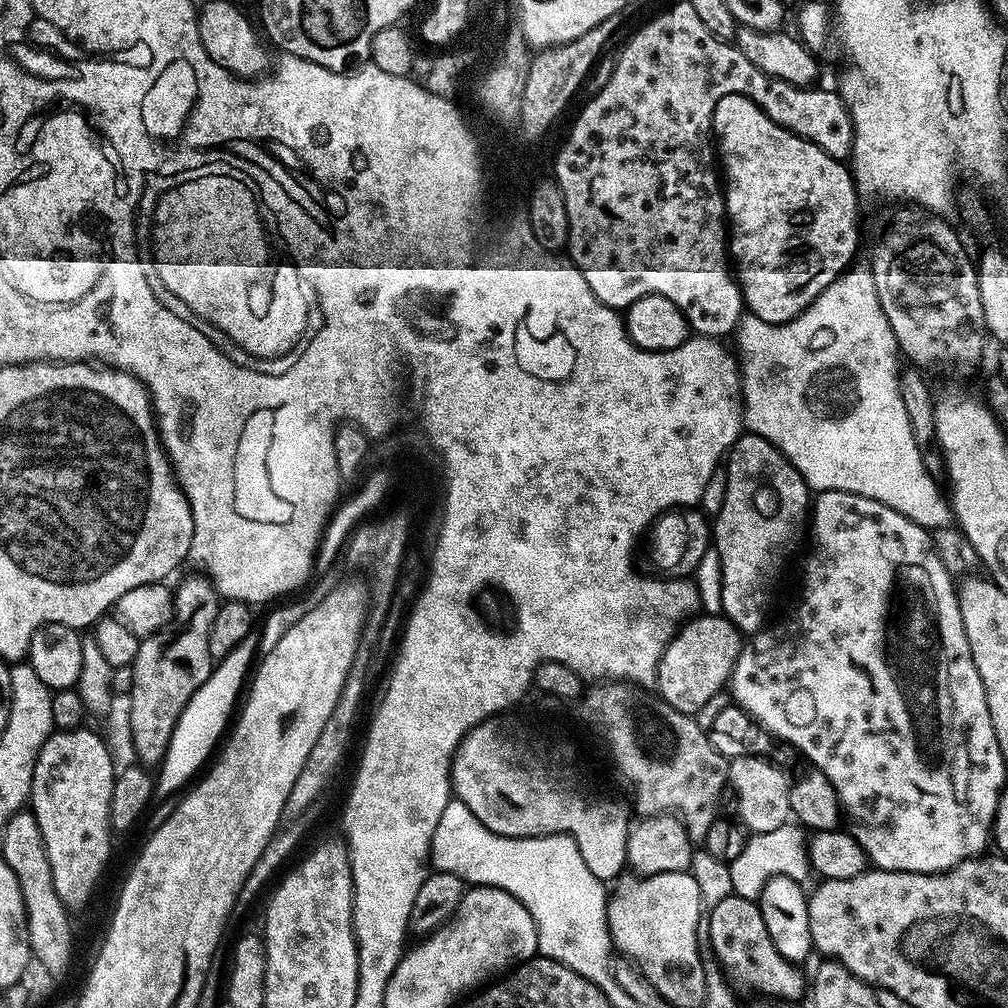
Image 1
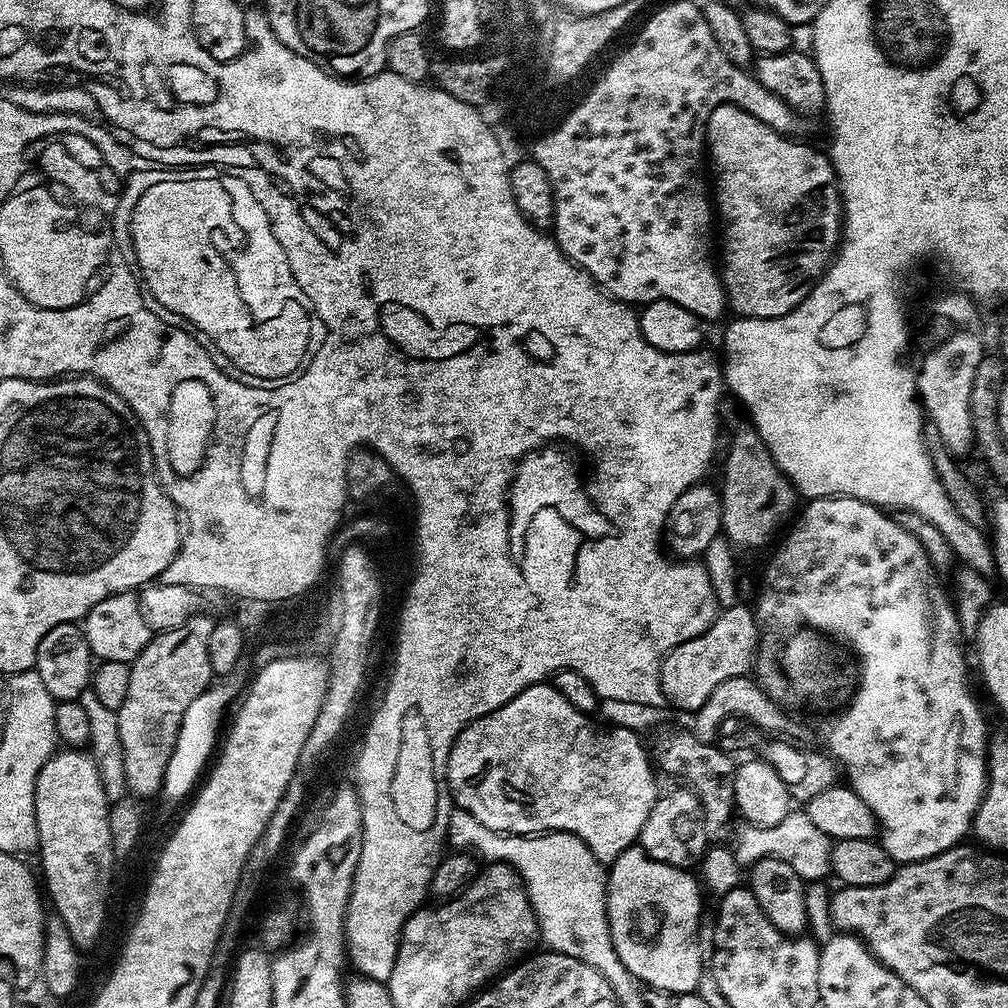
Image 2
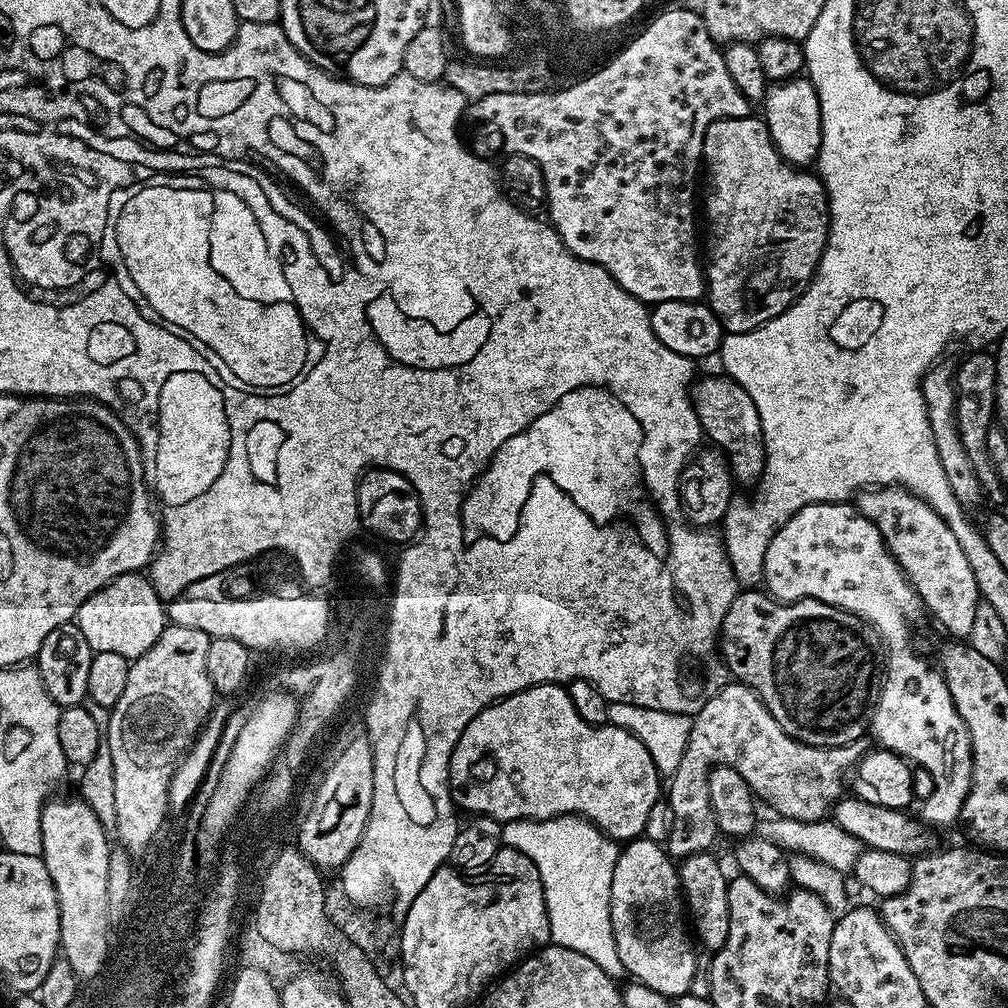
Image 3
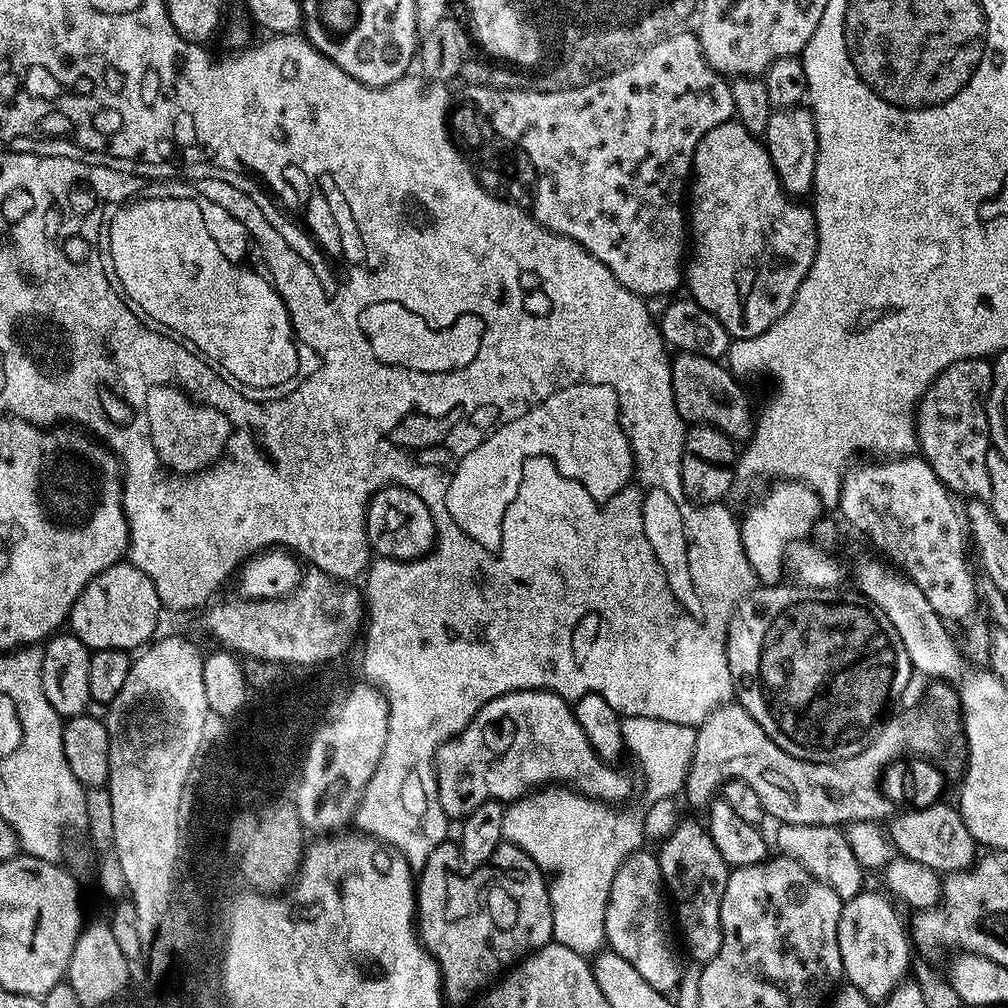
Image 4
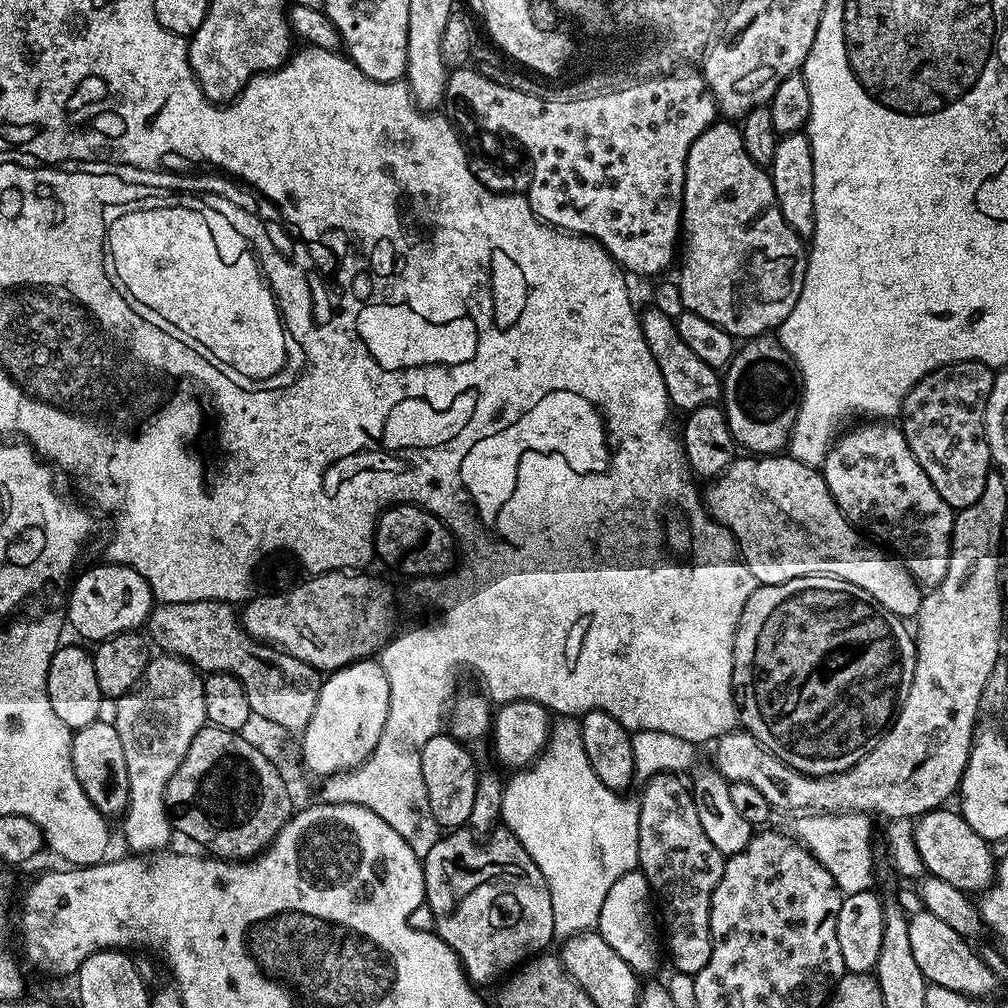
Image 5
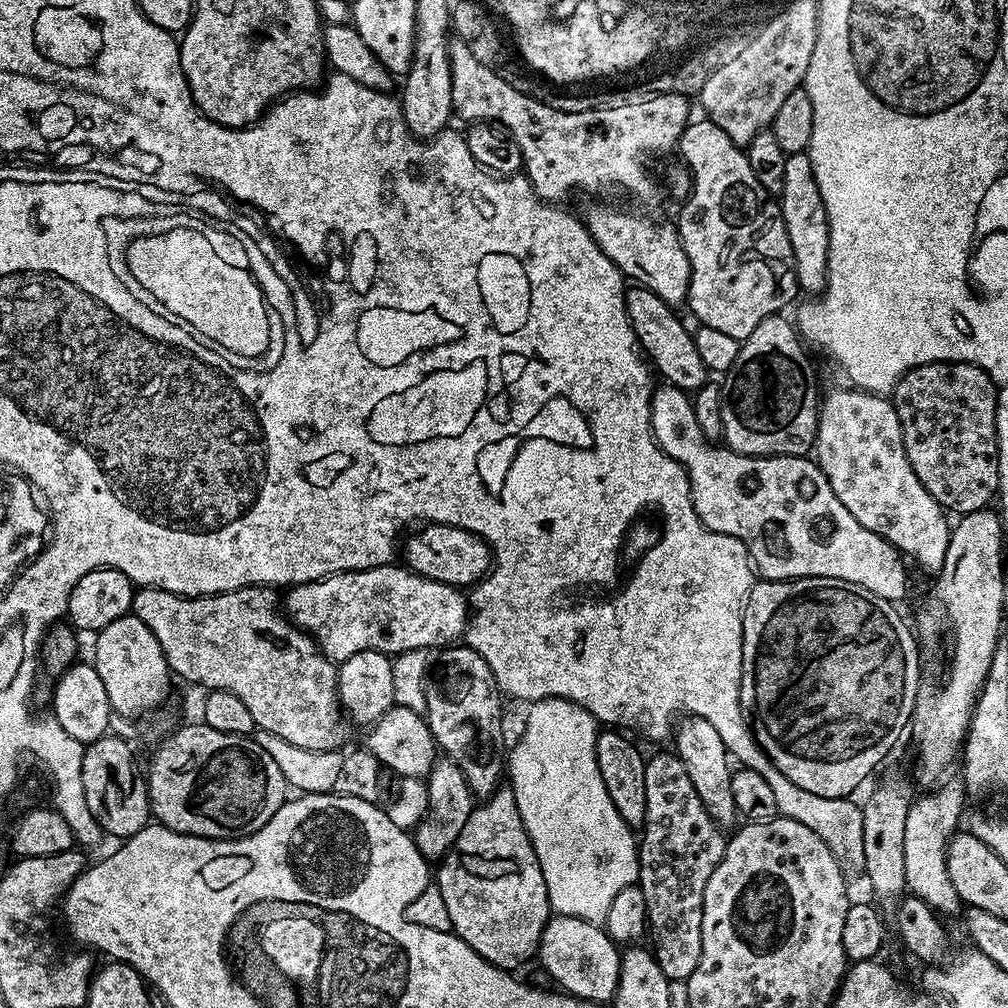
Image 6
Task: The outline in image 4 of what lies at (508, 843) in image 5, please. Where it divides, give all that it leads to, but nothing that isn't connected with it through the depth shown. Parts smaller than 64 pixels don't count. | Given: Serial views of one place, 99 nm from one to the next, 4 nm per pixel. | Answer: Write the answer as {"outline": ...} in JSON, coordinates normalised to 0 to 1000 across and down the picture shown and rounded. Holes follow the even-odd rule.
{"outline":[[[497,835],[481,857],[464,864],[458,860],[451,836],[437,837],[416,862],[411,880],[415,932],[437,959],[445,997],[475,989],[493,969],[521,948],[549,936],[544,873],[513,837]]]}

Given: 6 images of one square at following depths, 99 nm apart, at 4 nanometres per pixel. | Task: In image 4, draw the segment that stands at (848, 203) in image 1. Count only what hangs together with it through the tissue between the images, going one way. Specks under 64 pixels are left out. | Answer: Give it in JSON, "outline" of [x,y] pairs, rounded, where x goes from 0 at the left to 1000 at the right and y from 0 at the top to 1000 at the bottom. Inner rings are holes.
{"outline":[[[729,117],[708,125],[708,129],[692,141],[687,169],[688,182],[685,194],[690,199],[685,202],[685,253],[681,258],[681,286],[683,282],[687,289],[684,290],[686,297],[696,304],[696,308],[708,312],[726,337],[748,335],[764,327],[764,323],[768,323],[768,319],[784,308],[792,292],[792,284],[796,284],[808,260],[810,211],[793,197],[783,195],[764,161],[762,148]]]}

